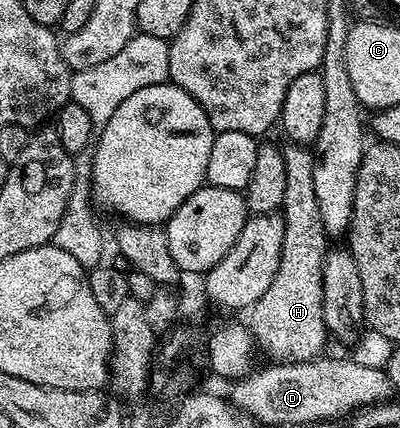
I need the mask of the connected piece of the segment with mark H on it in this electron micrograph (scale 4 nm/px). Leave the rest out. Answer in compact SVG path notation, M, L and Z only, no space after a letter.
M286 144L281 147L284 156L284 200L280 211L284 220L284 240L280 248L280 268L272 276L272 284L264 291L264 296L249 307L248 329L259 351L266 350L267 359L278 364L293 364L311 361L323 353L328 339L324 324L324 259L328 249L328 239L324 223L320 220L320 207L316 201L316 187L312 180L314 155L305 145Z

